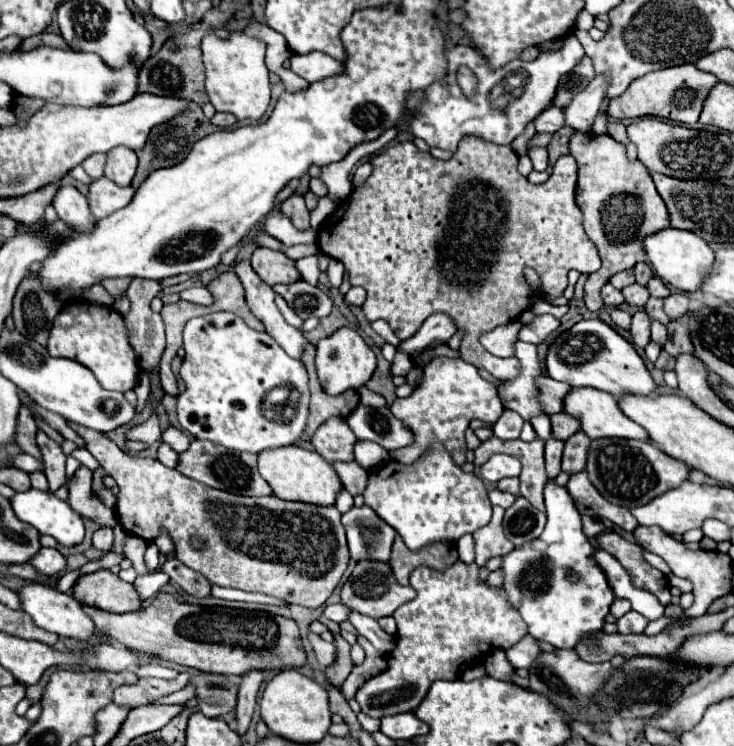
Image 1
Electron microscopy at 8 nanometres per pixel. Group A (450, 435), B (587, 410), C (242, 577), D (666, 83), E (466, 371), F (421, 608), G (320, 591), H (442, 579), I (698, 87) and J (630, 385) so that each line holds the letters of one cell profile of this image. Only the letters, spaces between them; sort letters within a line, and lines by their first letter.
A E
B
C G
D I
F H
J

